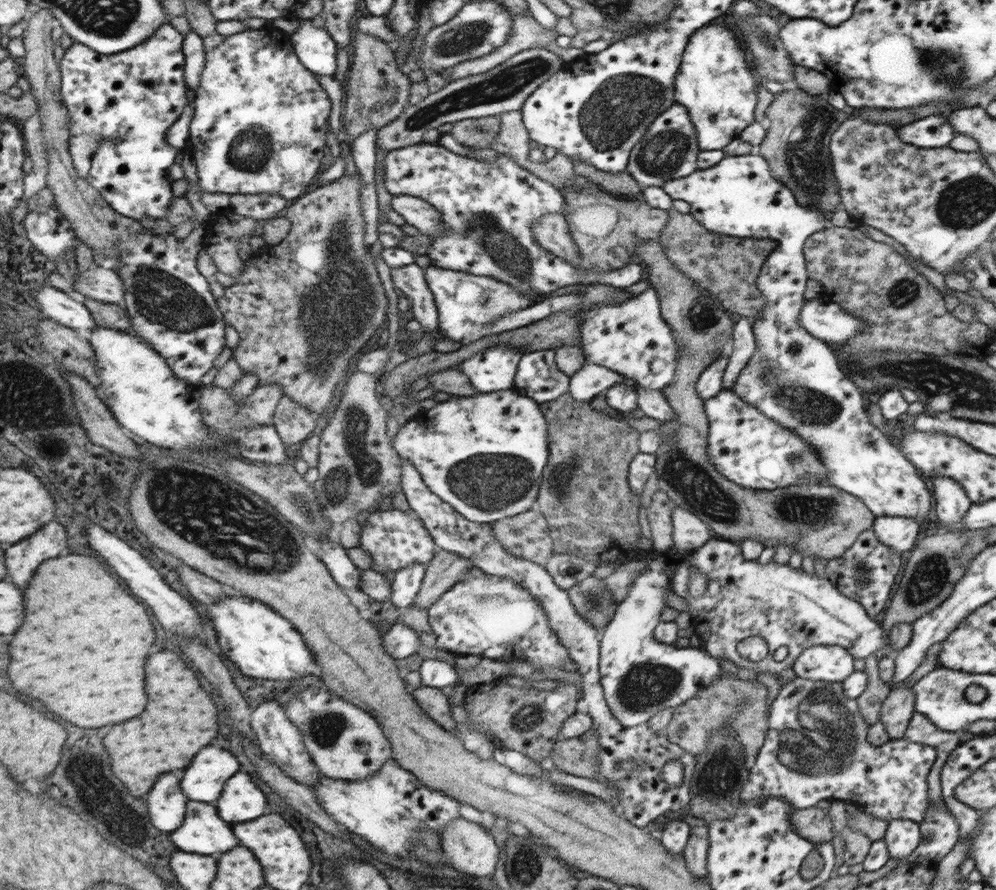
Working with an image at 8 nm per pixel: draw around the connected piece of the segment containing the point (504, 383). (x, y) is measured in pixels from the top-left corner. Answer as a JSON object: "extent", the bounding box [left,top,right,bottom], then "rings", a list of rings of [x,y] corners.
{"extent":[455,341,522,393],"rings":[[[492,341],[484,352],[474,354],[472,358],[456,364],[455,368],[470,379],[479,393],[511,391],[522,355],[522,350]]]}

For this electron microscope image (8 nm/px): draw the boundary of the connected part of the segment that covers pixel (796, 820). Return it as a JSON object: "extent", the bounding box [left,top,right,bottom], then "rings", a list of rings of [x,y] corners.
{"extent":[791,807,836,843],"rings":[[[820,807],[792,808],[791,824],[812,843],[832,842],[836,835],[828,810]]]}

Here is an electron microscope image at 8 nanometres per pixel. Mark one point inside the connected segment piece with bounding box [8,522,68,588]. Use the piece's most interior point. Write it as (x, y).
(24, 559)

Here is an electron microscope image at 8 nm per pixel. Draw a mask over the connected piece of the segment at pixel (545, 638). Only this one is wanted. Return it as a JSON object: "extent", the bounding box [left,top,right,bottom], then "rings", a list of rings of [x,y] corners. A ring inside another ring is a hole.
{"extent":[427,577,570,668],"rings":[[[469,577],[456,584],[427,610],[440,650],[486,658],[528,658],[532,664],[562,668],[570,653],[548,621],[543,604],[508,577]]]}

